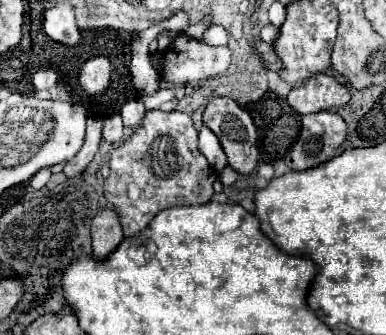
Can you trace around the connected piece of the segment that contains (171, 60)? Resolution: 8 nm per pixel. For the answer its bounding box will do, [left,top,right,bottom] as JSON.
[158,33,230,85]

